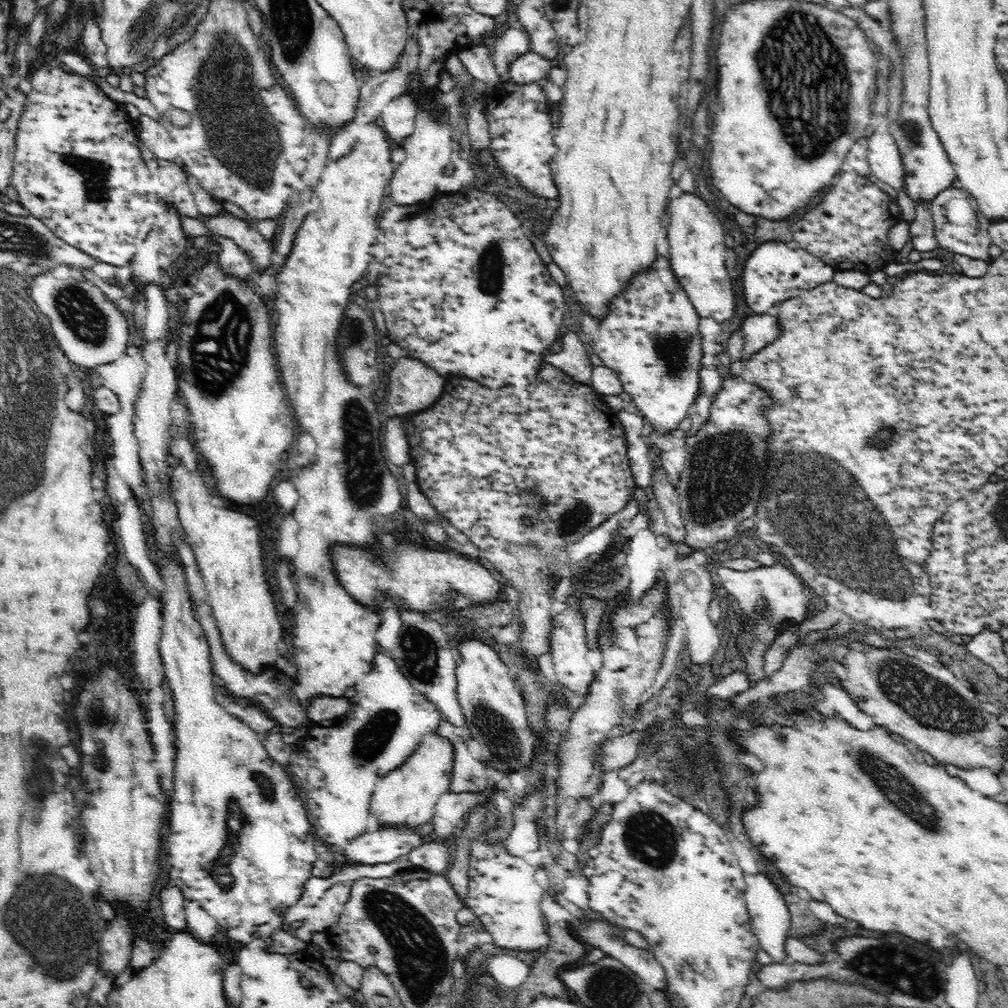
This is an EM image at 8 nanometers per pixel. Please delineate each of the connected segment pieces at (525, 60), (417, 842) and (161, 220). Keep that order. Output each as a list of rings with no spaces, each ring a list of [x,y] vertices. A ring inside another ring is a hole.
[[[527,52],[516,59],[510,70],[510,82],[520,85],[549,82],[549,73],[554,67],[552,58],[544,58],[535,52]]]
[[[380,827],[377,832],[366,831],[344,848],[344,862],[358,862],[358,865],[393,863],[422,845],[423,835],[404,827]]]
[[[165,208],[161,212],[158,212],[155,218],[155,223],[152,225],[150,234],[147,239],[140,246],[139,251],[133,256],[131,260],[132,272],[134,278],[139,280],[138,287],[138,301],[133,306],[134,308],[134,326],[141,328],[144,322],[148,319],[146,312],[146,301],[145,297],[140,297],[141,287],[146,285],[155,284],[159,288],[164,290],[170,289],[172,284],[172,276],[170,276],[170,266],[172,262],[176,260],[184,251],[190,250],[192,237],[186,235],[186,232],[182,229],[182,223],[180,223],[180,216],[174,208]]]

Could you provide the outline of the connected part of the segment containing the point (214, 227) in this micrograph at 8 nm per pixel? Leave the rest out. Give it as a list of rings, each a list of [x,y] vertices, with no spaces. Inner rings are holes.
[[[224,209],[205,222],[205,225],[210,232],[234,240],[253,258],[257,270],[271,266],[273,241],[260,233],[256,220],[249,216],[247,219],[238,217]]]

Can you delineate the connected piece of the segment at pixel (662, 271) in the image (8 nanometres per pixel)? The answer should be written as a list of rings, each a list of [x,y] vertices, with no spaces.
[[[664,256],[658,257],[654,266],[638,276],[626,281],[626,287],[612,302],[610,316],[600,324],[600,338],[594,340],[594,352],[602,358],[604,366],[611,368],[621,380],[622,390],[630,395],[631,402],[640,408],[650,424],[658,430],[674,430],[688,415],[688,408],[694,404],[700,394],[701,347],[702,337],[698,326],[700,317],[692,301],[688,300],[686,292],[676,282],[671,271],[669,260]]]

